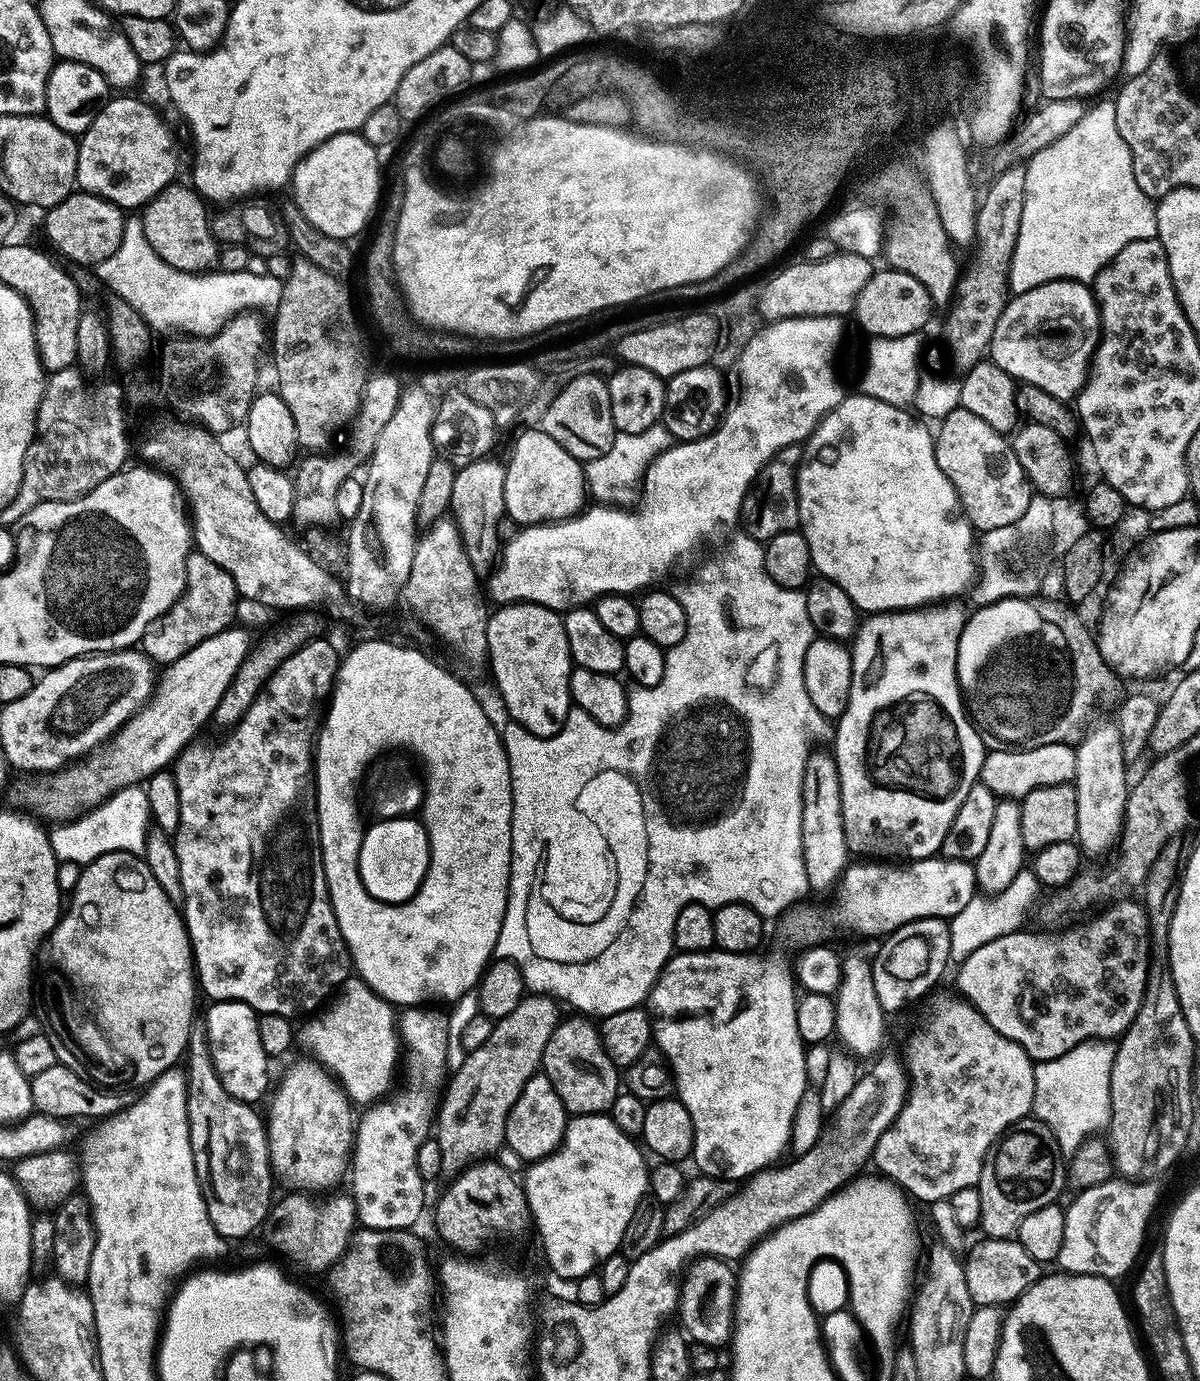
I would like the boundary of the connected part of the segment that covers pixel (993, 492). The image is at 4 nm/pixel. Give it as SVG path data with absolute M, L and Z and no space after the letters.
M961 407L950 410L944 419L939 421L938 426L940 429L935 429L934 432L938 466L942 466L942 474L950 478L969 524L980 534L998 530L998 526L1016 524L1018 518L1026 514L1026 506L1030 506L1034 489L1028 481L1028 475L1022 470L1022 462L1018 462L1018 454L1014 454L1009 437L994 430L990 422L982 422L978 414L970 414L970 410Z

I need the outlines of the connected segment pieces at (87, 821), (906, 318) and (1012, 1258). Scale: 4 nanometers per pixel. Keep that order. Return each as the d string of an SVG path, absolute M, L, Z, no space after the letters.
M133 786L118 790L97 808L93 808L91 812L85 812L79 820L70 820L53 827L56 829L51 829L48 837L57 861L65 865L68 863L83 866L94 862L102 854L111 852L143 853L149 826L150 813L144 789Z
M891 270L873 271L870 282L862 288L856 299L854 317L869 332L869 337L898 338L902 335L923 333L928 319L932 316L934 305L932 296L918 282L918 278L910 278L905 272Z
M981 1238L963 1257L966 1287L976 1306L1008 1306L1042 1275L1042 1265L1022 1250L1019 1240Z

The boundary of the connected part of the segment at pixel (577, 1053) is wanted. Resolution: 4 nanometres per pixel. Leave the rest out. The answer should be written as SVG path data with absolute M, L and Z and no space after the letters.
M572 1014L569 1020L561 1019L557 1023L554 1034L550 1034L550 1042L546 1042L542 1072L550 1078L554 1090L558 1090L558 1098L562 1098L562 1106L572 1116L598 1116L607 1113L622 1092L621 1069L606 1054L604 1044L600 1041L599 1027L580 1014Z

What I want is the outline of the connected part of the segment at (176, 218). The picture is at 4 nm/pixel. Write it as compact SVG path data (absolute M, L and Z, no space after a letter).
M180 183L168 184L149 204L144 205L142 219L146 239L154 253L176 270L207 273L217 263L218 255L218 241L212 235L209 205L195 187Z

